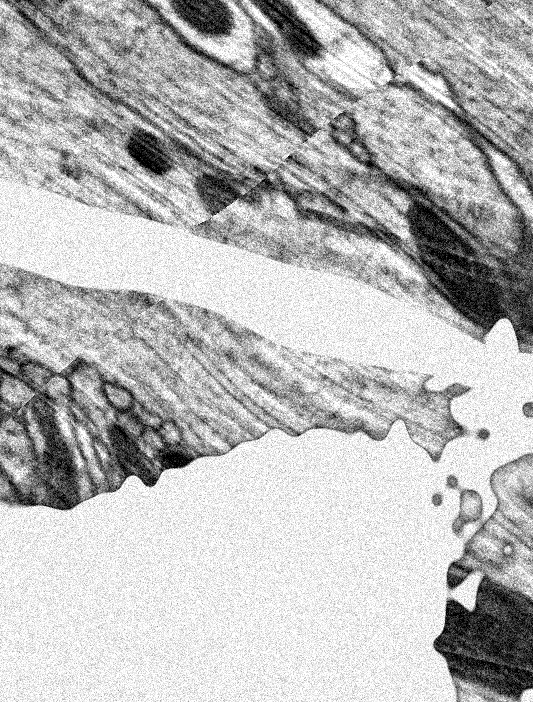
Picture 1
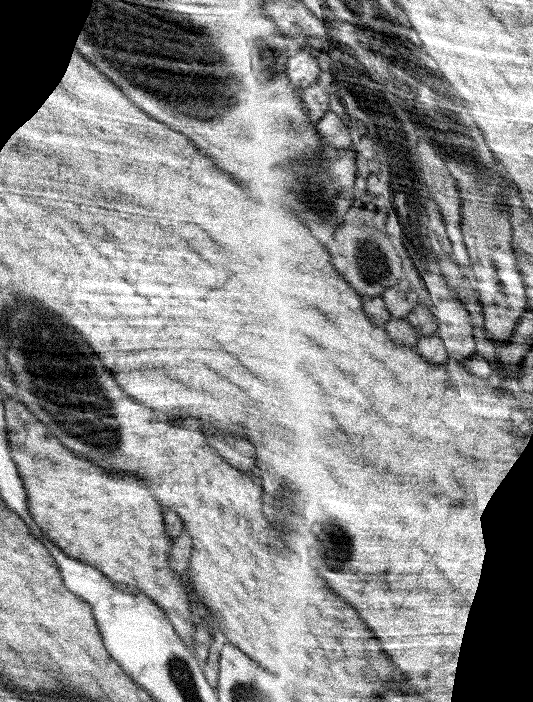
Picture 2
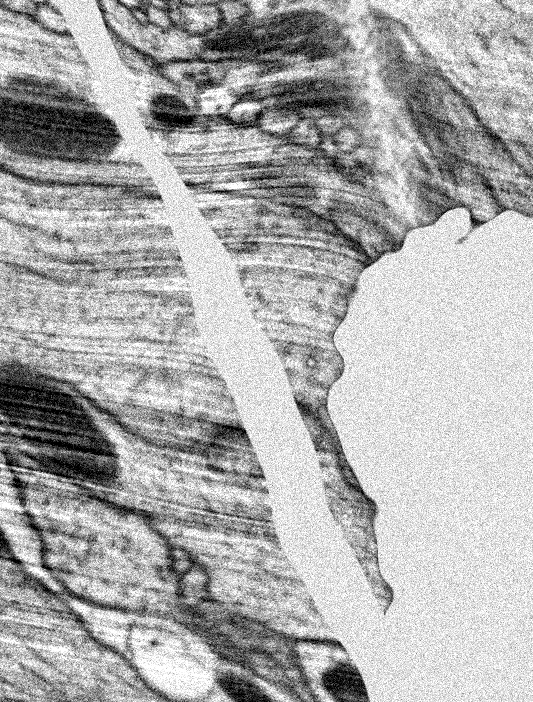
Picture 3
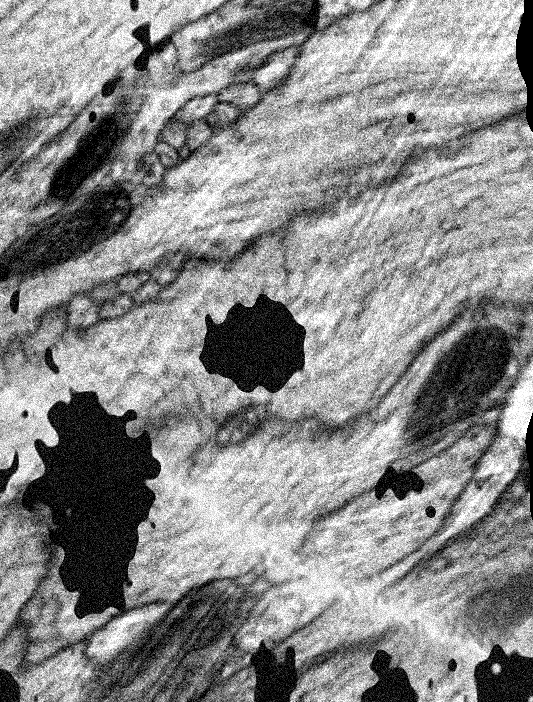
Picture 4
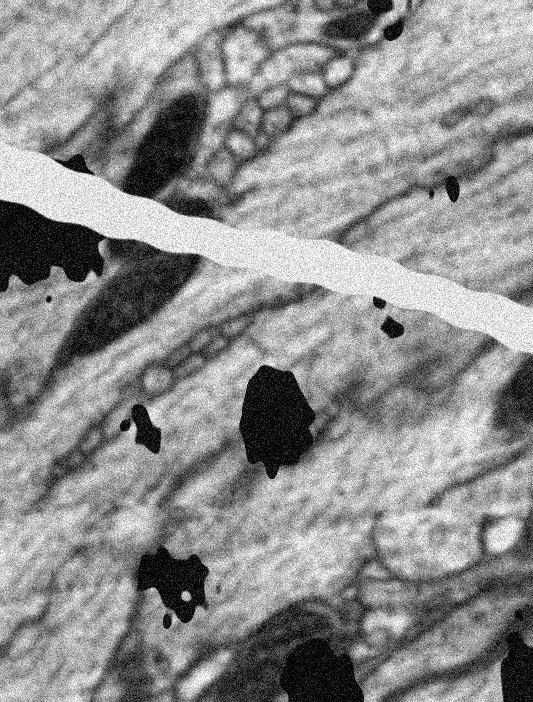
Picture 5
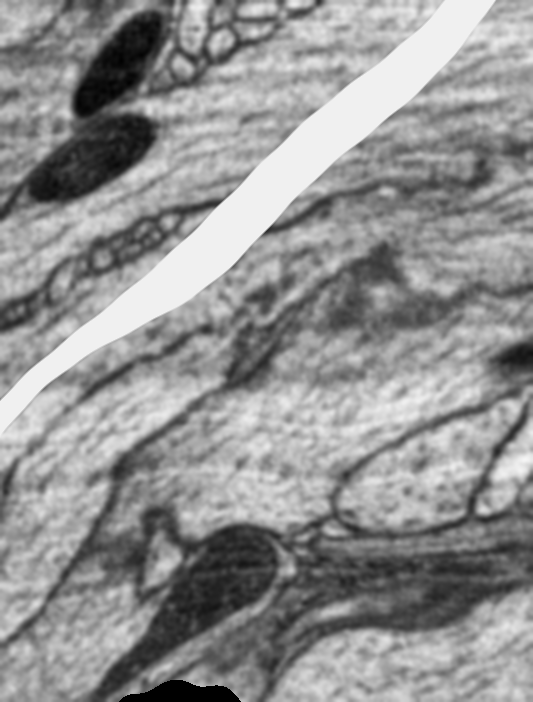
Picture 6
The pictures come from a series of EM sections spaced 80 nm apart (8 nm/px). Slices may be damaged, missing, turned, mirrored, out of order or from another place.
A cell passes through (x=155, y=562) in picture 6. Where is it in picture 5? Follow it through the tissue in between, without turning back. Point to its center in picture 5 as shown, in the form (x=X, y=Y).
(x=199, y=678)

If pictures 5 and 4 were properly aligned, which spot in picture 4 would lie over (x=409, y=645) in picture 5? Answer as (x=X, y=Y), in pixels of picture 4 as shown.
(x=316, y=619)

